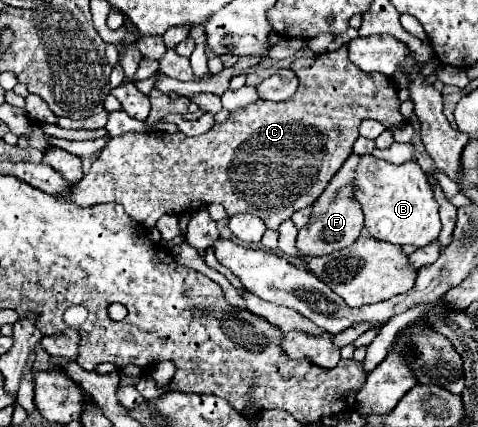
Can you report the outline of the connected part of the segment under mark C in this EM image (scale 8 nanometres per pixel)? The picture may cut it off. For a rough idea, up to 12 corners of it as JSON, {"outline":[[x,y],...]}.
{"outline":[[337,51],[199,137],[111,137],[69,197],[147,229],[219,203],[277,229],[397,89]]}

